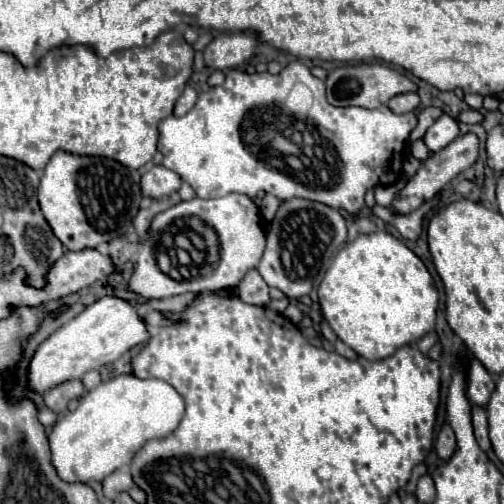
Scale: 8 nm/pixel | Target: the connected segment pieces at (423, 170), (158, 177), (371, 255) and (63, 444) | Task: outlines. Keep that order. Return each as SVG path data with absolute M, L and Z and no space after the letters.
M464 133L464 135L460 135L458 139L454 139L448 147L444 147L442 151L438 151L438 153L434 153L432 157L428 157L426 161L424 161L424 165L418 169L418 173L406 183L406 187L396 195L396 199L394 199L394 207L396 207L396 211L398 213L412 213L412 211L416 211L422 203L426 203L426 201L430 201L434 195L438 195L440 191L442 191L442 187L450 181L450 179L454 179L458 173L462 173L462 171L466 171L468 167L472 167L474 163L476 163L476 159L478 159L478 147L480 147L480 141L478 141L478 137L474 135L474 133Z
M154 165L150 171L146 171L142 175L142 181L140 181L142 193L146 197L152 197L152 199L166 197L166 195L178 191L180 185L182 185L180 175L170 171L170 169L166 169L164 165Z
M384 231L360 235L338 251L318 287L318 299L322 313L338 339L342 339L348 347L352 347L360 357L368 361L390 357L402 345L410 345L430 333L436 323L438 291L434 287L432 275L420 257L416 257L400 239Z
M132 373L118 375L114 379L108 379L108 381L100 383L92 391L88 391L80 399L80 405L76 407L76 411L68 411L66 415L58 417L54 429L48 435L50 447L52 447L52 463L58 471L58 475L62 475L62 479L66 479L68 483L74 483L74 481L82 481L82 483L102 481L110 473L118 471L124 463L128 465L132 461L134 453L146 441L164 439L170 433L174 433L182 415L184 415L184 411L186 411L186 403L182 399L182 395L170 383L166 383L162 379L154 379L154 377L140 379Z

